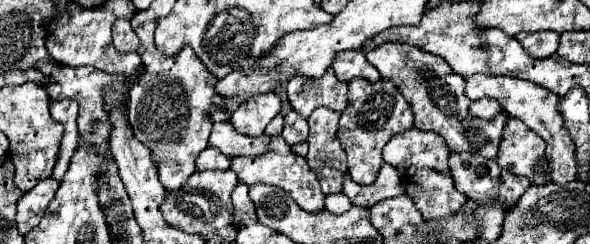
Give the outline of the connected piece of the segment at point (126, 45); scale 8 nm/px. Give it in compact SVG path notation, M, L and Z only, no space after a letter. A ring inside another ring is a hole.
M116 19L114 31L112 31L112 39L114 39L116 51L120 51L120 53L136 51L136 47L138 47L138 35L130 27L128 19Z

